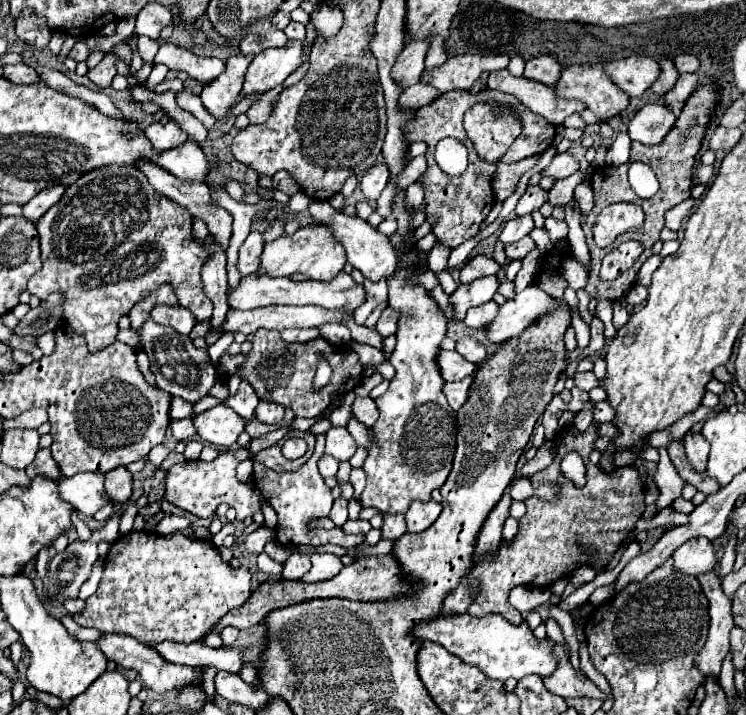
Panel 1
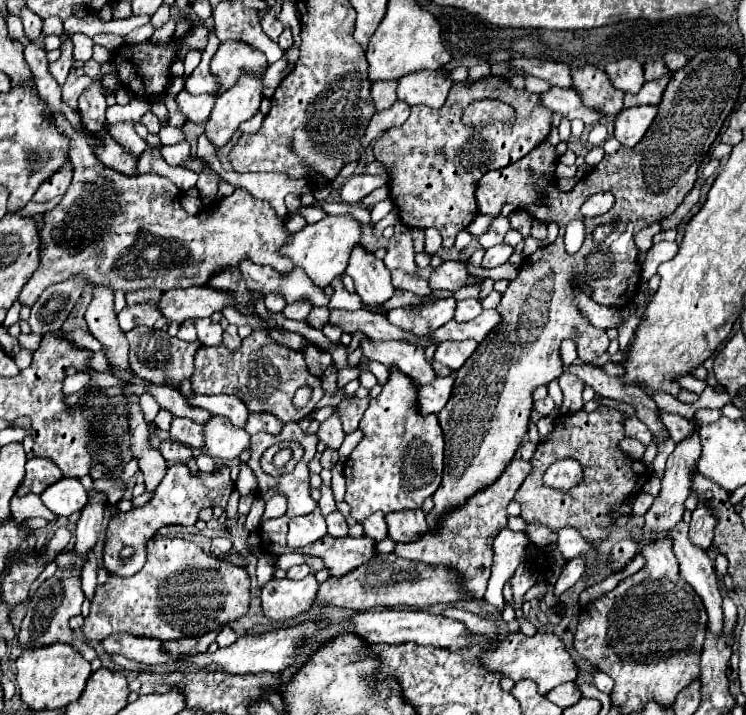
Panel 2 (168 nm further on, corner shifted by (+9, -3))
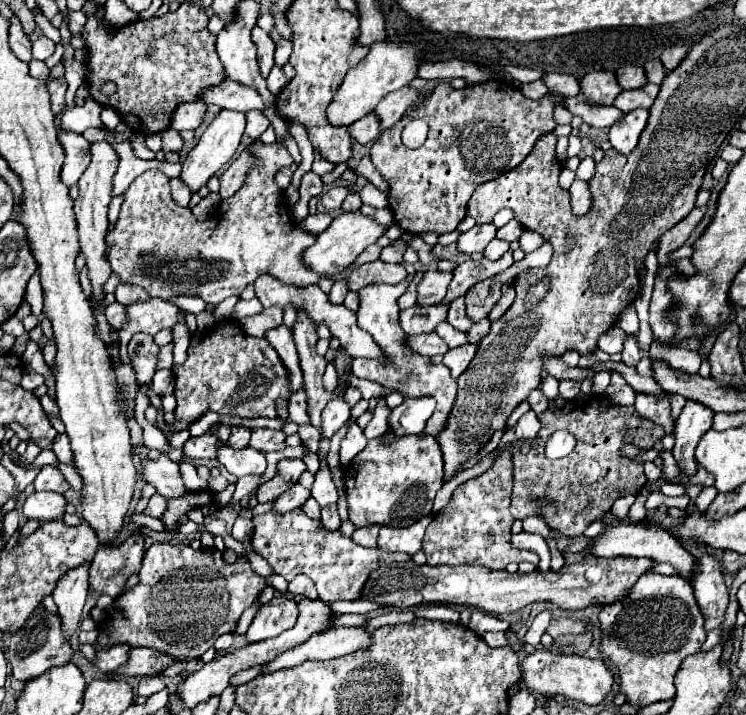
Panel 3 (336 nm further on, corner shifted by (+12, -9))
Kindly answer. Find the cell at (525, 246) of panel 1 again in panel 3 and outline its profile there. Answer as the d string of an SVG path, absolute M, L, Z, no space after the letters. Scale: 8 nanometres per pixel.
M506 251L504 257L500 261L490 261L490 259L480 259L480 261L464 261L460 265L456 265L456 269L452 271L452 281L448 285L448 293L444 297L444 305L450 305L456 297L466 295L466 291L476 285L478 281L498 275L502 271L506 271L508 267L514 265L513 251Z

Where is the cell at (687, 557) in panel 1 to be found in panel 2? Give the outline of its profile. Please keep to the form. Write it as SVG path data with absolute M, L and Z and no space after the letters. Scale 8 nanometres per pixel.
M699 503L697 509L693 511L693 519L689 523L689 539L691 539L691 543L695 543L701 549L709 549L709 545L713 543L715 523L717 521L707 511L707 507L703 507L703 503Z

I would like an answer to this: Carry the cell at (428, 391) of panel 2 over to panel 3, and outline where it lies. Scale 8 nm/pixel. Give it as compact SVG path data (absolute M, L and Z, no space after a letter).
M432 397L404 399L396 409L390 411L388 427L396 437L420 435L424 431L426 421L434 413L434 407L436 401L432 401Z

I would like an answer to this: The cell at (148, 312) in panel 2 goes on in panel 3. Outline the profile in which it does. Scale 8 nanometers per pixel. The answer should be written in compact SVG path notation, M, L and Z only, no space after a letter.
M114 301L114 303L106 309L106 319L108 319L108 323L110 323L112 327L120 329L120 327L128 321L128 317L126 317L126 307L120 305L118 301Z

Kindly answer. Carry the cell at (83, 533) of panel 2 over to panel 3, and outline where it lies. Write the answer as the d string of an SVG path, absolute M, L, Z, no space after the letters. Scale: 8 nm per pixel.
M90 565L72 569L58 581L58 587L52 593L62 619L64 637L68 637L68 641L72 639L74 631L82 621L82 607L88 595L88 569Z

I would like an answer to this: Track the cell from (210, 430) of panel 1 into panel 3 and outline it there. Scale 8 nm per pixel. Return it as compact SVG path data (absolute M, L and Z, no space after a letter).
M222 445L218 449L218 461L228 469L228 473L232 473L236 477L262 475L266 471L264 453L260 453L252 447L236 451L236 449L230 449L228 445Z

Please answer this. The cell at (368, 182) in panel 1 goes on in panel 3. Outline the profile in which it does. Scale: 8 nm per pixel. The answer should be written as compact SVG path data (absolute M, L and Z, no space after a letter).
M332 187L330 191L326 191L326 193L320 197L320 203L324 205L326 211L338 211L348 193L350 193L350 191L348 191L346 187Z

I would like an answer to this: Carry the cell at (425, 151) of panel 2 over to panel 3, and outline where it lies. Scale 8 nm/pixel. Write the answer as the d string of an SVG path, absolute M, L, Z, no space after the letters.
M490 79L480 85L464 87L464 89L452 89L450 83L442 81L436 85L430 99L422 101L408 119L426 119L430 125L428 139L420 149L408 149L400 141L400 133L404 129L406 119L396 123L392 129L384 131L372 145L370 157L380 175L390 183L388 191L388 207L394 215L394 221L400 225L402 231L408 233L450 233L456 229L456 225L466 215L466 205L474 193L474 189L480 183L492 181L500 177L502 173L518 167L526 155L532 151L538 137L554 131L554 109L556 105L564 105L564 97L556 93L548 93L538 101L532 101L522 95L518 87L512 87L506 81Z

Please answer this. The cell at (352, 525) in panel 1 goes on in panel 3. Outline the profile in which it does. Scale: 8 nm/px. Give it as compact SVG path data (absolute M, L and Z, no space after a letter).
M328 505L322 509L322 525L330 531L336 531L340 527L340 517L338 517L338 511L336 511L336 505Z

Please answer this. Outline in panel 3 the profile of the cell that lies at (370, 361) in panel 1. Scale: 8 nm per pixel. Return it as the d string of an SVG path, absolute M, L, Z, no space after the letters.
M172 297L170 299L174 305L180 305L180 309L184 309L184 311L190 311L190 313L194 313L194 315L198 315L198 313L202 313L204 309L206 309L206 303L204 301L200 301L198 297Z

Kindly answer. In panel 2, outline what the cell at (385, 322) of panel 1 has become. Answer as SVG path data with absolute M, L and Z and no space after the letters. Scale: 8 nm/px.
M449 297L433 303L391 309L385 315L389 323L397 325L403 331L411 331L413 335L429 335L453 319L455 307L457 307L457 301Z

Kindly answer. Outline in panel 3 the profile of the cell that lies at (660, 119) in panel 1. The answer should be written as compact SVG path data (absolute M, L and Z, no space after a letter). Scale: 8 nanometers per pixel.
M634 109L624 119L620 119L616 125L610 127L610 143L616 151L628 155L638 143L638 137L642 129L646 127L648 111L646 109Z

